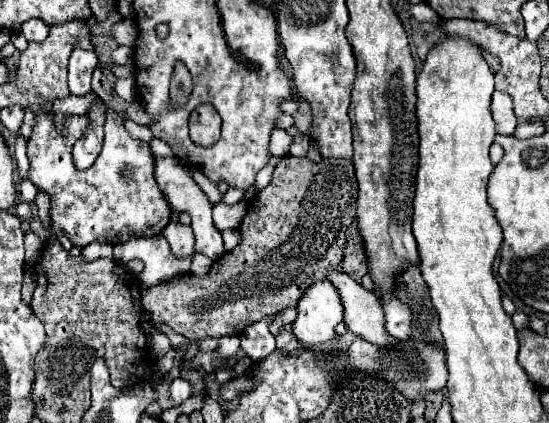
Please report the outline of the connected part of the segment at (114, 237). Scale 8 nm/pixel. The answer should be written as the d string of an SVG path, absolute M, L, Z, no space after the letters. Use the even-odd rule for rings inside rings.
M106 110L106 124L104 124L104 148L96 162L88 170L76 170L72 162L72 146L74 142L86 132L90 120L86 116L68 116L64 120L64 128L58 130L54 124L54 112L38 112L34 118L34 130L28 140L28 160L30 160L30 170L28 170L28 180L42 192L46 192L52 200L50 208L50 220L52 228L56 232L62 232L64 236L70 238L70 242L78 248L88 246L90 242L108 242L108 244L124 244L126 240L132 238L148 238L160 234L166 224L170 222L172 208L166 202L162 190L158 188L154 180L154 156L150 152L148 142L134 140L122 126L122 118L114 110ZM124 170L130 170L130 178L124 178Z

